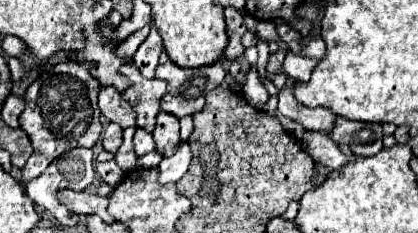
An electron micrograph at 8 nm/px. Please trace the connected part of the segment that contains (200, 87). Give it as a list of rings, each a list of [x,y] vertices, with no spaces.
[[[167,61],[157,65],[155,77],[169,83],[167,93],[161,99],[161,111],[181,119],[185,115],[203,111],[205,95],[221,85],[225,71],[221,63],[201,69],[181,69],[173,61]]]

